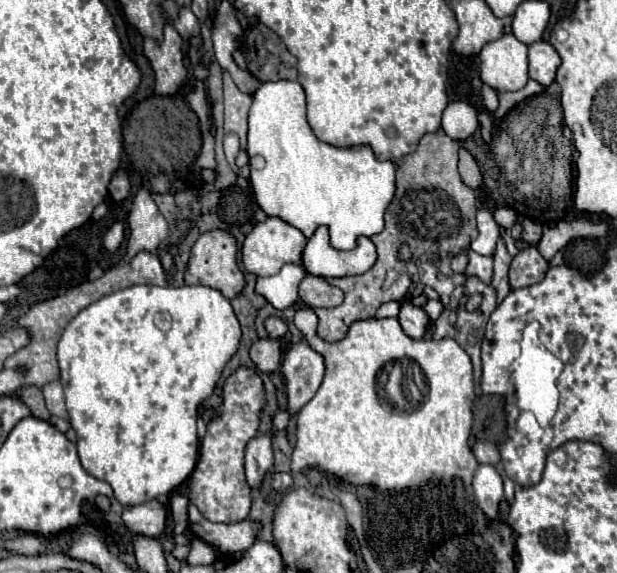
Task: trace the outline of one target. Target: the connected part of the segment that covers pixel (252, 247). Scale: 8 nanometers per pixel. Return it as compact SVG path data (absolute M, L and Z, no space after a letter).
M266 218L264 222L258 222L252 232L246 236L242 244L242 262L244 268L256 276L272 276L276 274L284 264L302 264L302 250L306 246L308 238L282 218Z

